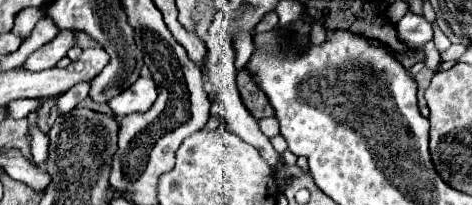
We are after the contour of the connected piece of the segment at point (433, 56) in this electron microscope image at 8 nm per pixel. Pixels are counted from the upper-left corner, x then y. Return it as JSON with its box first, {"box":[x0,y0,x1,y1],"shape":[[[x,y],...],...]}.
{"box":[423,40,440,72],"shape":[[[433,40],[425,44],[425,46],[423,47],[423,51],[426,56],[426,59],[424,61],[425,66],[434,72],[439,63],[440,54],[438,53]]]}

